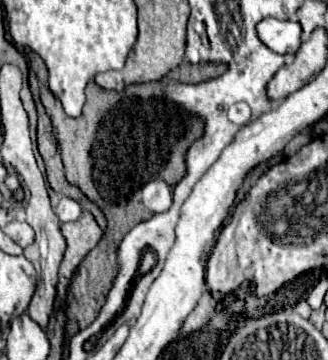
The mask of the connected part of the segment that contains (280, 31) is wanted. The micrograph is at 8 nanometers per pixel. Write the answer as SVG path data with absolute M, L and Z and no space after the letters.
M265 19L257 25L257 35L273 53L281 55L295 53L301 45L301 25L295 21Z

